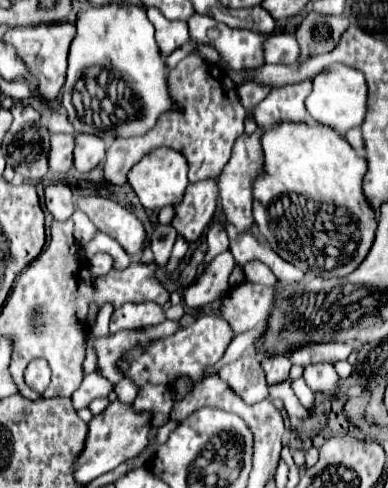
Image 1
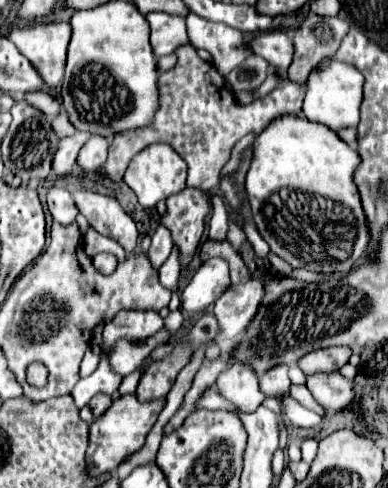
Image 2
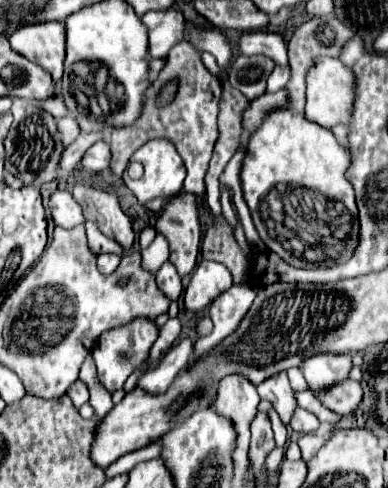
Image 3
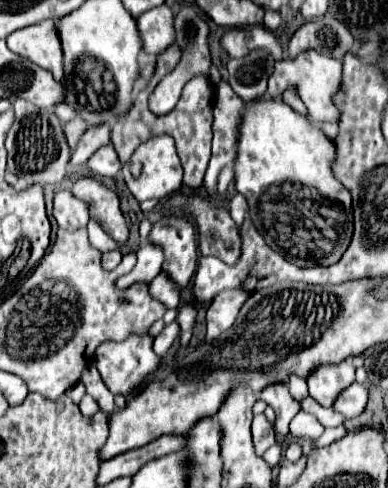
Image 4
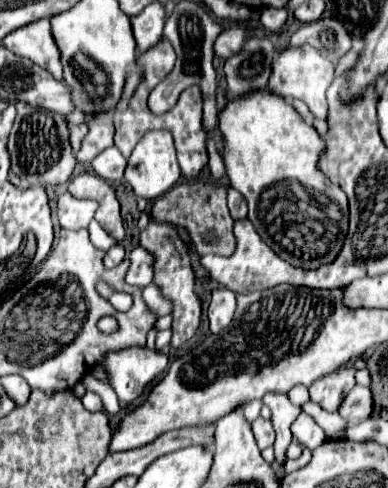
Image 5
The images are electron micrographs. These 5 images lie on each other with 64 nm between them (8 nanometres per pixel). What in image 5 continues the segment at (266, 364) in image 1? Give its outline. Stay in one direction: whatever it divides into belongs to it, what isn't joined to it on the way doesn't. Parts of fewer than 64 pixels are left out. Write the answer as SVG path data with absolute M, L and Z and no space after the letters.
M268 392L262 400L272 410L272 426L274 426L274 432L276 432L276 442L274 442L276 462L282 464L286 460L286 450L288 450L290 440L292 440L290 424L300 414L300 406L294 406L288 400L288 396L280 394L280 392Z

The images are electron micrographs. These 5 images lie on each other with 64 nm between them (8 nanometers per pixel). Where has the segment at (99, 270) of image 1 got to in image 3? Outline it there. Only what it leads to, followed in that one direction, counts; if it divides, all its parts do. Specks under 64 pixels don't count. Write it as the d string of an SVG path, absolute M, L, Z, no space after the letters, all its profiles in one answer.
M98 254L98 270L100 268L108 268L106 272L114 272L116 266L120 264L120 258L116 254Z

